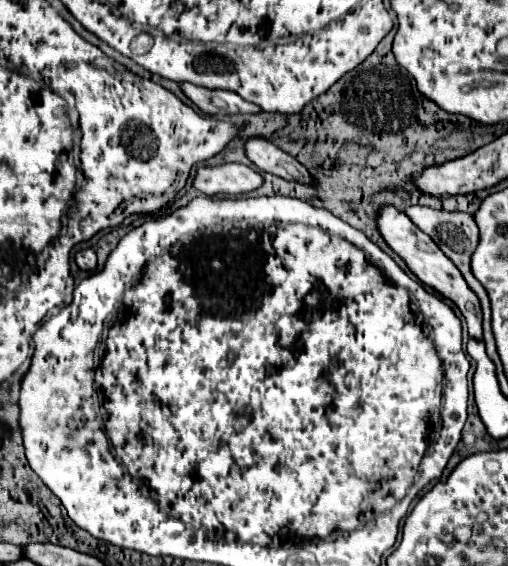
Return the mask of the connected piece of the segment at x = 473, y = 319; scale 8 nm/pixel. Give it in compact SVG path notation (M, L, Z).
M388 206L380 210L378 216L378 228L380 234L384 236L386 244L406 262L406 266L412 270L412 274L426 286L430 286L432 290L436 290L438 294L442 294L444 298L450 298L460 312L466 318L466 326L468 326L468 334L476 340L482 340L482 308L480 308L480 300L478 296L468 288L466 280L462 278L462 274L458 272L458 268L444 256L444 252L434 244L434 240L430 240L428 234L424 234L420 228L416 228L412 224L412 220L404 214L398 212L396 208Z

